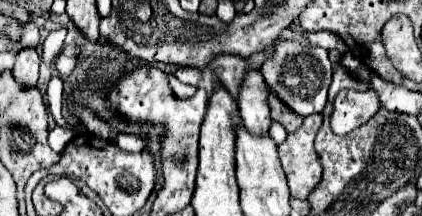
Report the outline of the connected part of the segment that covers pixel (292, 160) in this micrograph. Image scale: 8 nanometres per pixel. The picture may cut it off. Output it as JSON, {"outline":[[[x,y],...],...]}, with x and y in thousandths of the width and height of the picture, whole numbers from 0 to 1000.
{"outline":[[[761,528],[727,537],[718,583],[699,620],[685,620],[661,676],[661,731],[685,833],[690,907],[709,926],[727,926],[763,829],[765,778],[744,685],[756,583]]]}

